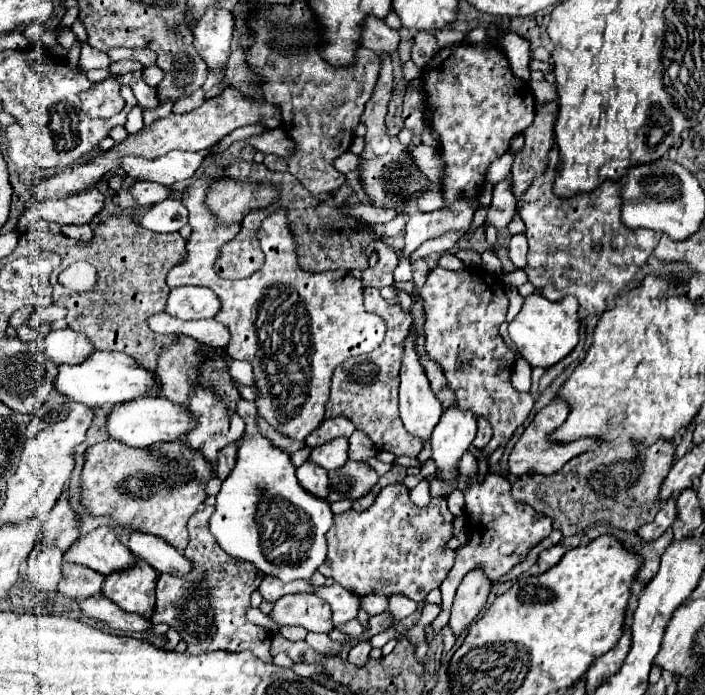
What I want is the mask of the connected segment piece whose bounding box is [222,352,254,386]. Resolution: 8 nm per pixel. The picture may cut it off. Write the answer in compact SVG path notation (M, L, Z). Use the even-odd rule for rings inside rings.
M222 352L222 358L226 360L228 372L232 378L236 378L238 382L246 384L246 386L254 386L254 376L252 376L252 366L248 366L248 362L240 362L240 360L232 360Z

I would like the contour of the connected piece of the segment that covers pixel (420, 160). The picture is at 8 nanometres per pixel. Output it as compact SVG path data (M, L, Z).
M420 144L420 146L412 148L412 160L430 182L440 184L440 178L442 178L442 174L440 174L440 154L436 152L436 148Z

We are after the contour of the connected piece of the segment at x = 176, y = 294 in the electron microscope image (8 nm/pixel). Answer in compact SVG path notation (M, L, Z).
M182 286L170 292L164 312L180 320L214 318L220 310L220 300L208 288Z

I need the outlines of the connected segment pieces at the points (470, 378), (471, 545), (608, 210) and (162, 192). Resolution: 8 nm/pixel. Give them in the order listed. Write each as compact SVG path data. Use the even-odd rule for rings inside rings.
M436 266L430 270L420 296L426 312L426 352L444 368L448 386L454 390L458 404L486 418L494 428L494 436L484 448L486 454L492 454L524 424L534 406L532 394L520 394L512 388L510 376L516 358L498 334L508 312L506 286L484 272L470 268L444 270Z
M472 452L464 454L464 458L461 459L457 480L449 485L434 478L432 484L430 484L430 494L432 497L447 496L454 490L458 490L458 488L464 492L464 502L466 502L464 514L466 514L468 542L466 542L464 548L460 548L456 552L456 564L450 570L448 578L440 586L442 612L432 622L434 634L428 634L426 642L432 642L432 638L438 636L442 632L442 628L448 624L448 614L450 614L450 606L452 606L452 600L454 600L454 592L456 592L458 584L462 582L462 578L470 570L482 568L484 576L488 576L488 580L494 582L500 576L504 576L506 572L510 572L516 564L520 564L528 556L528 552L542 538L546 538L550 534L550 530L552 530L552 520L548 516L542 516L532 506L520 504L510 496L510 482L508 482L506 476L496 474L496 472L488 472L484 476L484 480L478 482L478 462L476 462Z
M552 146L548 154L548 170L544 174L536 176L532 180L532 186L528 186L526 194L518 198L518 214L526 224L526 238L530 244L528 250L528 266L524 272L528 274L528 280L534 284L534 288L542 290L542 296L548 300L560 300L564 296L576 296L582 300L582 304L600 310L600 306L614 294L618 294L638 272L648 256L652 254L662 232L645 228L632 230L620 222L620 184L618 182L604 182L596 192L592 194L578 194L574 198L562 200L552 194L554 176L556 176L556 164L558 164L558 146Z
M136 182L130 188L130 192L132 192L134 198L138 198L138 202L142 206L154 206L154 204L160 204L160 202L168 200L176 190L168 188L168 186L152 184L152 182Z

